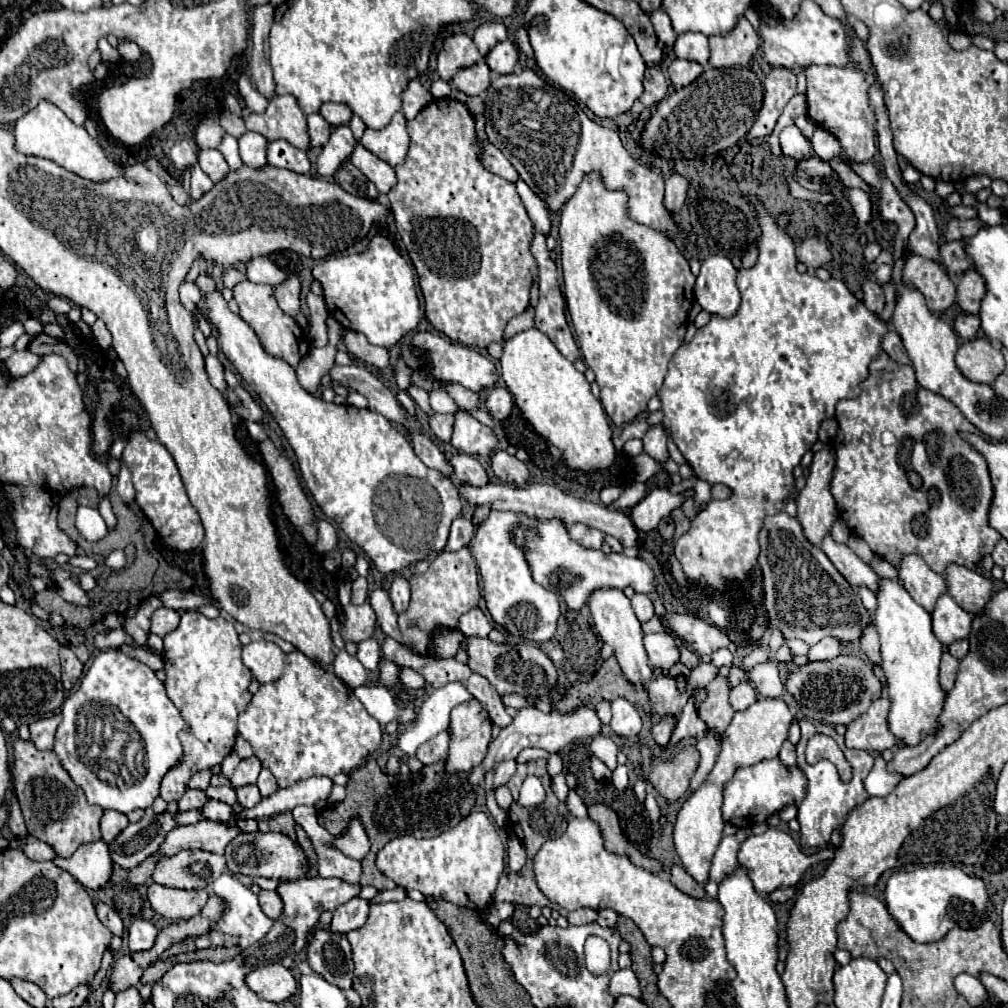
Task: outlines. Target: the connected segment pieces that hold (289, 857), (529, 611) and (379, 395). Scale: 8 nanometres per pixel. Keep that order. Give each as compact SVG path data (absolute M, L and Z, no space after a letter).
M255 832L239 834L225 850L227 868L241 872L253 878L271 878L271 880L299 880L309 872L309 858L305 856L301 844L281 832Z
M491 512L489 520L477 528L477 534L471 542L471 552L481 574L481 594L491 618L521 640L543 642L555 632L559 618L559 598L555 592L545 590L531 578L523 550L519 550L511 540L511 526L515 524L531 526L533 518L515 512Z
M359 364L351 366L333 366L331 378L337 384L343 384L359 394L363 394L369 400L369 408L383 414L389 422L407 426L407 412L397 402L397 398L387 390L387 386L377 380L369 370L365 370Z

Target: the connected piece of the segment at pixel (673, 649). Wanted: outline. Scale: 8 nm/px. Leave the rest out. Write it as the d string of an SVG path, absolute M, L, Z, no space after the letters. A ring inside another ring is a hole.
M645 634L643 636L649 662L661 670L669 670L679 664L679 646L669 634Z

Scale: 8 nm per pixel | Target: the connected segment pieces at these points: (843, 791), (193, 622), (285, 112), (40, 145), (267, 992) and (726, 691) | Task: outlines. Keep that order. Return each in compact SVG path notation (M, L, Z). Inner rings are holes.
M799 720L799 726L801 726L801 740L799 740L799 744L797 744L797 766L803 770L803 774L805 774L805 778L807 778L805 798L803 798L801 804L797 806L797 808L799 808L797 820L799 820L799 826L801 826L801 830L799 830L799 832L801 832L801 844L803 844L803 846L825 848L825 846L829 844L829 838L831 838L833 830L837 830L837 828L843 824L847 812L849 812L853 806L857 806L857 804L861 804L861 802L865 802L865 800L869 798L867 790L863 788L863 780L865 780L865 776L867 776L867 774L871 772L871 768L873 768L873 756L871 756L869 752L865 752L865 750L849 750L849 748L845 748L843 736L839 736L839 734L833 730L833 726L829 726L829 724ZM815 734L827 734L827 736L831 736L831 738L839 744L839 748L843 750L845 758L847 758L849 764L853 766L853 778L851 778L851 782L847 782L847 784L841 782L841 780L839 780L839 774L837 774L837 768L835 768L831 762L827 762L827 760L817 762L815 766L811 766L811 764L805 762L805 746L807 746L807 740L809 740L811 736L815 736Z
M187 610L181 614L179 626L167 634L163 642L165 662L169 662L165 664L167 696L191 726L191 732L181 734L183 750L187 750L185 760L165 774L161 786L161 798L165 802L177 802L185 794L191 774L221 764L233 750L237 716L251 700L247 686L253 678L241 662L241 642L235 626L221 616L209 620L197 610Z
M275 96L269 100L267 110L263 114L251 114L245 120L245 126L269 140L283 138L299 150L309 148L307 118L295 96Z
M41 100L33 110L29 110L25 116L15 120L13 124L13 136L15 136L15 150L21 154L29 156L39 156L57 162L65 170L93 180L93 182L103 182L107 178L119 176L119 166L111 162L105 152L101 150L99 142L93 140L85 128L75 126L55 104Z
M279 962L263 966L263 968L255 968L251 974L247 974L245 984L259 998L277 1002L277 1004L281 1004L283 1000L293 996L295 988L297 988L297 982L295 982L291 970L287 970Z
M717 676L707 688L707 698L699 706L699 718L709 726L709 730L723 734L731 724L735 710L729 704L731 684L727 676Z

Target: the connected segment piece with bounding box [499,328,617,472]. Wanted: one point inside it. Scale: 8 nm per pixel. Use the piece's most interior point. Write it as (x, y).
(553, 396)

